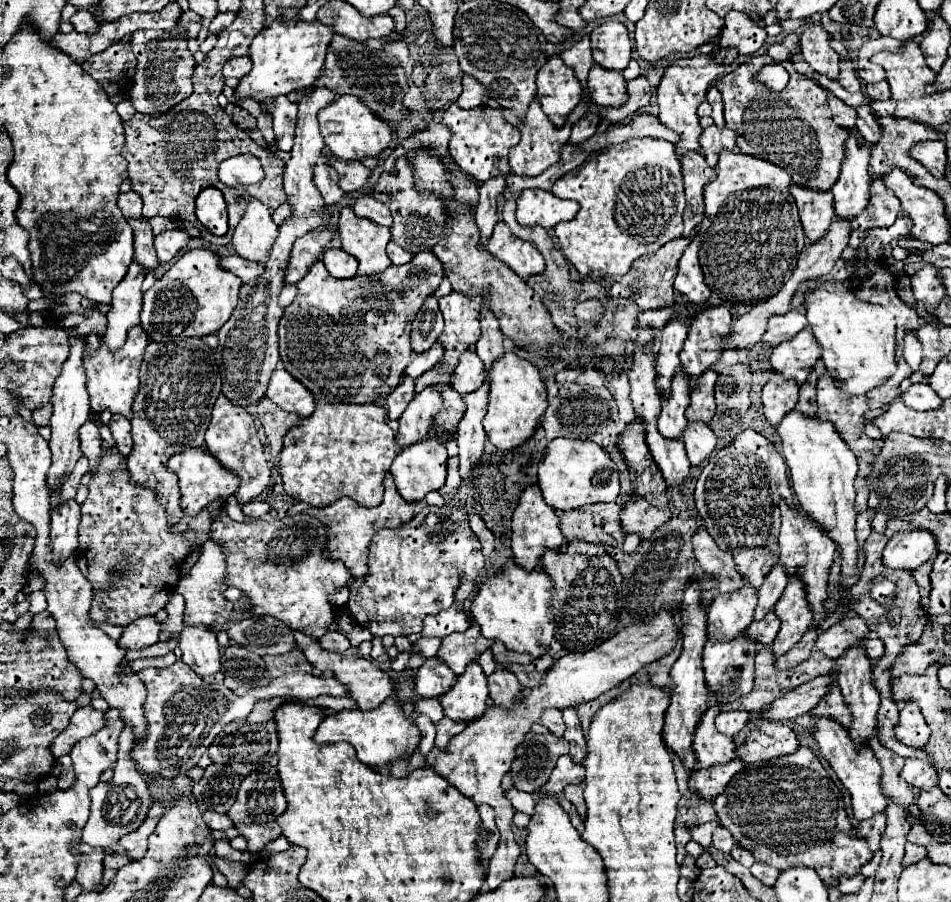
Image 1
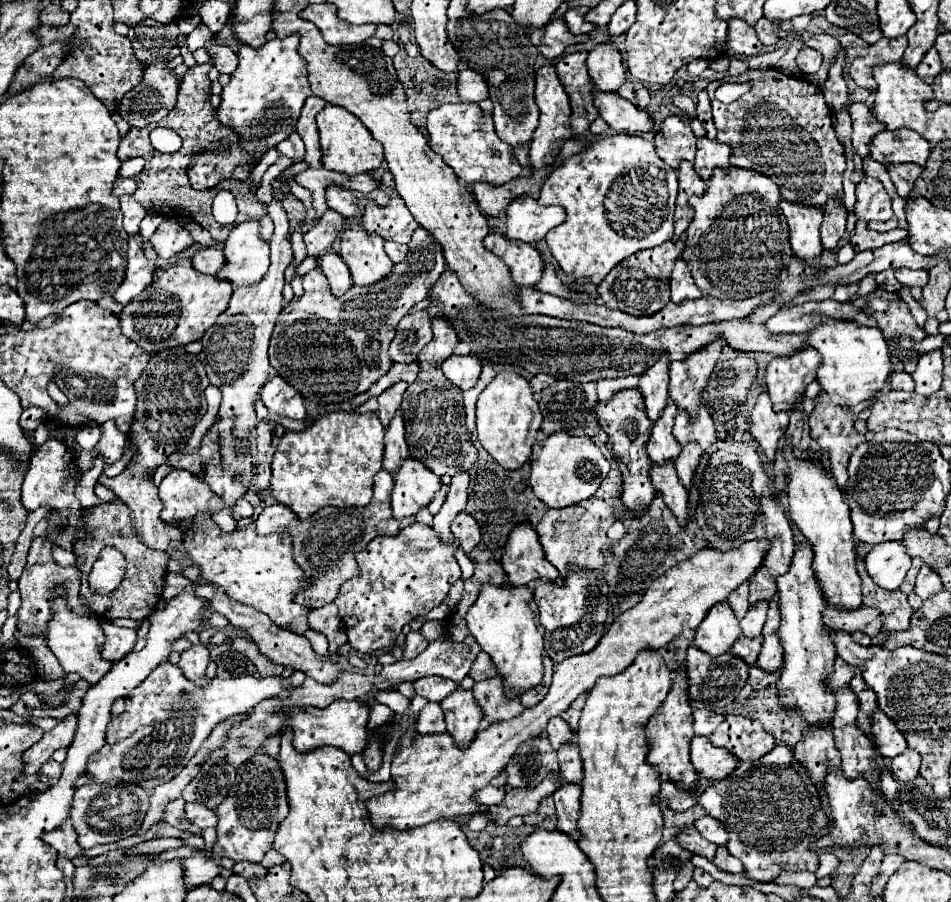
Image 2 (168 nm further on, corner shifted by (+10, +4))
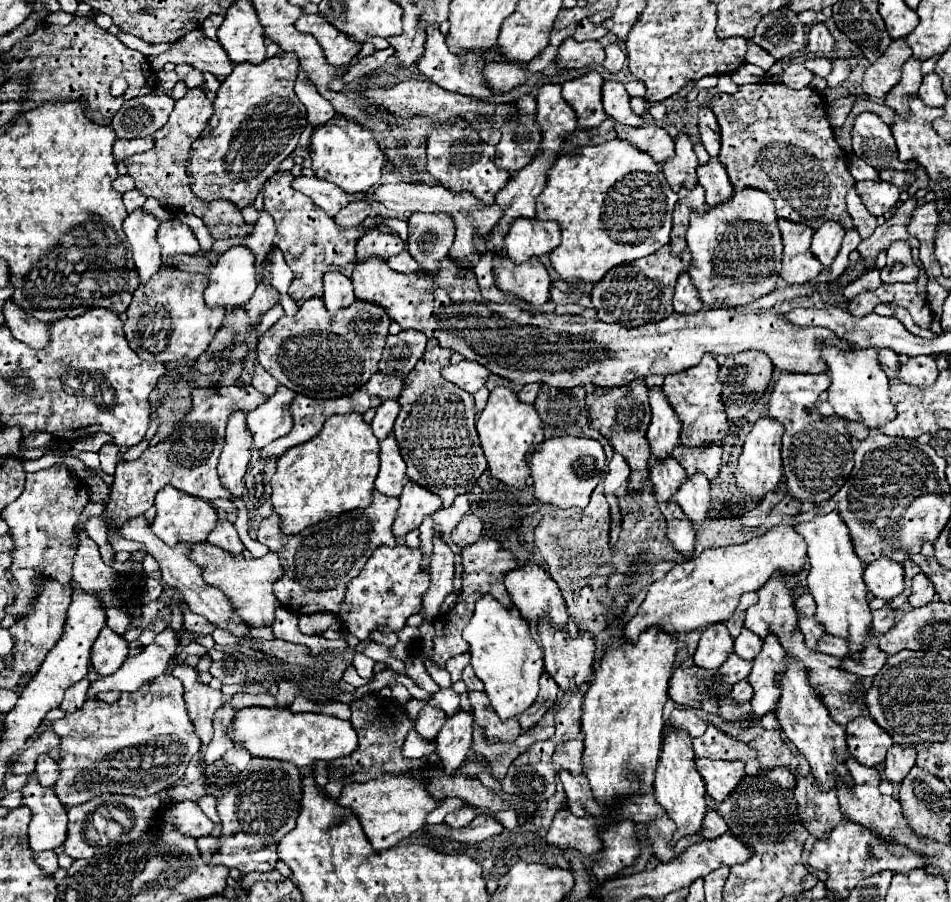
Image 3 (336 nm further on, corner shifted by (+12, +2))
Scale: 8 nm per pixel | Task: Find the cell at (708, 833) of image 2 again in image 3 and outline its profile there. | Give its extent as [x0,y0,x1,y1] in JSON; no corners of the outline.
[701,809,729,839]

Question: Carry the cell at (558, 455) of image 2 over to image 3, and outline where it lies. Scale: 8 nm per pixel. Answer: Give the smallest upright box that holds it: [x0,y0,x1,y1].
[529,435,605,509]

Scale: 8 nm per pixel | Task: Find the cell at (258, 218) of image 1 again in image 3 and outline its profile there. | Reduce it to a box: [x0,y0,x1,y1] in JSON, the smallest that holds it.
[205,247,257,309]

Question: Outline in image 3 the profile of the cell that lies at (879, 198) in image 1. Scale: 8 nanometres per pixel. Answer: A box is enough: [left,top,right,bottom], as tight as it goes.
[855,181,901,217]

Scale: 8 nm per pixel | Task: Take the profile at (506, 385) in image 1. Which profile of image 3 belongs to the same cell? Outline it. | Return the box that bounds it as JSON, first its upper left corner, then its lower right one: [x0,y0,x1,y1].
[477,387,543,489]

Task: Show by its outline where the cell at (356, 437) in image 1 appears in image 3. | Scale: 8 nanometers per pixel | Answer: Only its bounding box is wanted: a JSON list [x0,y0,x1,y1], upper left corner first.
[271,413,379,535]

